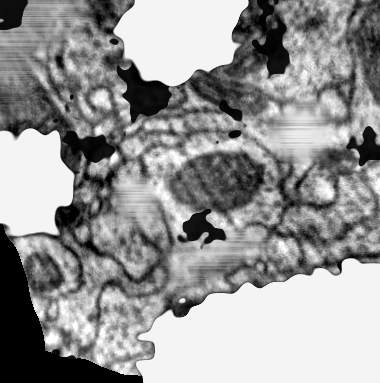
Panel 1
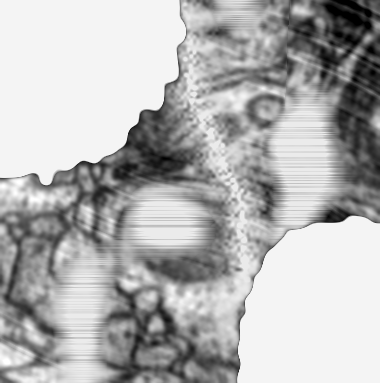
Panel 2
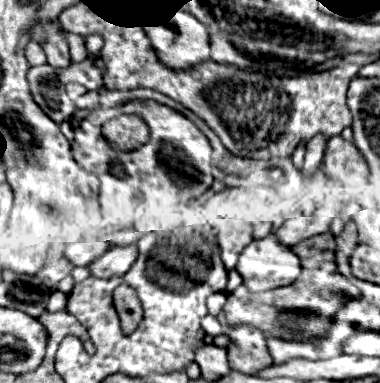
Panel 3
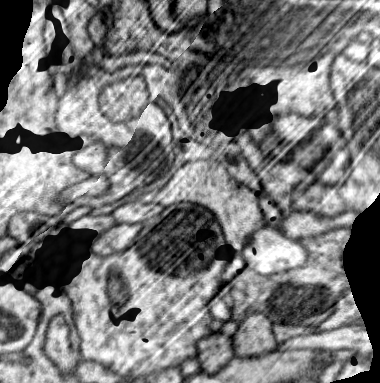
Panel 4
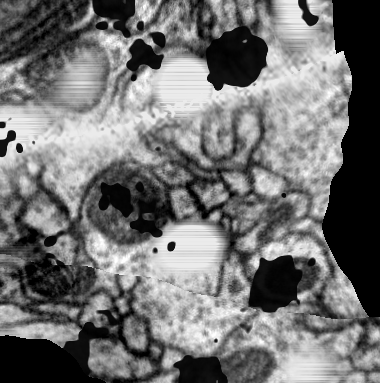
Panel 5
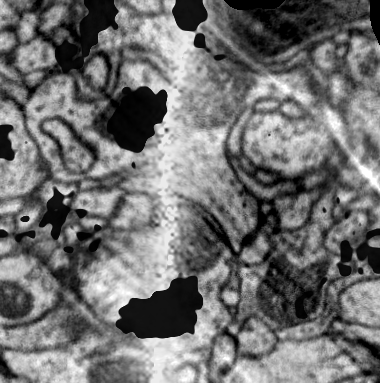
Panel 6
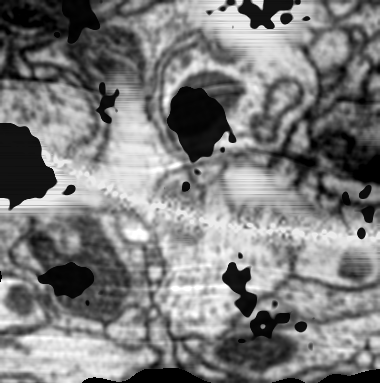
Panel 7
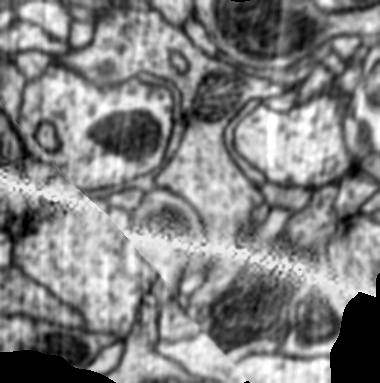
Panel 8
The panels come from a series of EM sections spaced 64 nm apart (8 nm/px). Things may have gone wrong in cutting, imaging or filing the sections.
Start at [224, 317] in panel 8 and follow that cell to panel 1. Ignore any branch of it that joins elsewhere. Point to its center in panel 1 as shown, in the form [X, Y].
[325, 224]

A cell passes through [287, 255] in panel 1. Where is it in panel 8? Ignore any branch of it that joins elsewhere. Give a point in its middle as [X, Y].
[173, 324]

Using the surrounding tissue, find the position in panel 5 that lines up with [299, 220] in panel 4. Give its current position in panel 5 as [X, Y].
[9, 175]

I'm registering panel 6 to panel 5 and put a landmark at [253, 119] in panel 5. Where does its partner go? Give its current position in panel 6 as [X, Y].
[47, 142]

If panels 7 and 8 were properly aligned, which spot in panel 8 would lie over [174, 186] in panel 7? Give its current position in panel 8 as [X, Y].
[162, 197]

